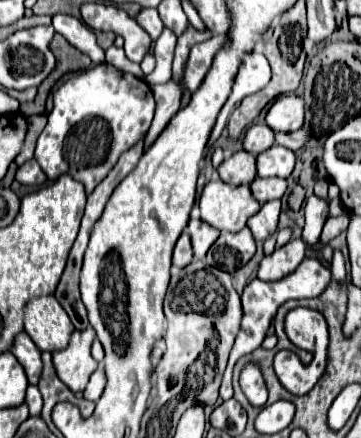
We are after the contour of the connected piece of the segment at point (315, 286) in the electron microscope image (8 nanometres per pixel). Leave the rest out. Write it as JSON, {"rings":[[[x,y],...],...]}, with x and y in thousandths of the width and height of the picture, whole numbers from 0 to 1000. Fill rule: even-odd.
{"rings":[[[861,587],[861,591],[839,591],[823,610],[823,619],[812,619],[806,628],[773,637],[773,642],[723,642],[723,637],[701,637],[673,674],[668,674],[668,687],[673,687],[673,733],[668,733],[668,756],[651,774],[651,788],[645,788],[645,801],[634,811],[634,833],[629,833],[629,847],[623,847],[623,861],[618,861],[618,874],[612,874],[612,911],[620,916],[634,913],[648,902],[645,879],[640,879],[640,856],[645,856],[645,838],[651,829],[673,815],[673,811],[690,811],[701,806],[712,792],[723,792],[734,765],[740,765],[740,751],[767,715],[767,705],[801,687],[801,683],[861,683],[884,676],[906,651],[917,642],[917,621],[911,614],[900,614],[884,591]]]}

